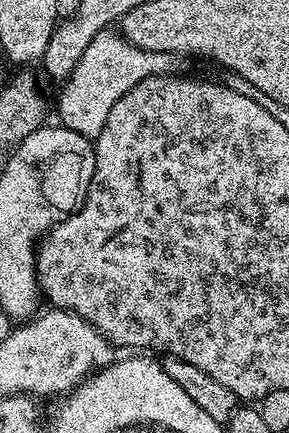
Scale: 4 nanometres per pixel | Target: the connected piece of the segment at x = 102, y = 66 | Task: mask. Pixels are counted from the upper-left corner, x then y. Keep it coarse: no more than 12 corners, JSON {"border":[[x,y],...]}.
{"border":[[118,32],[89,43],[62,84],[60,124],[94,140],[109,110],[186,58]]}

